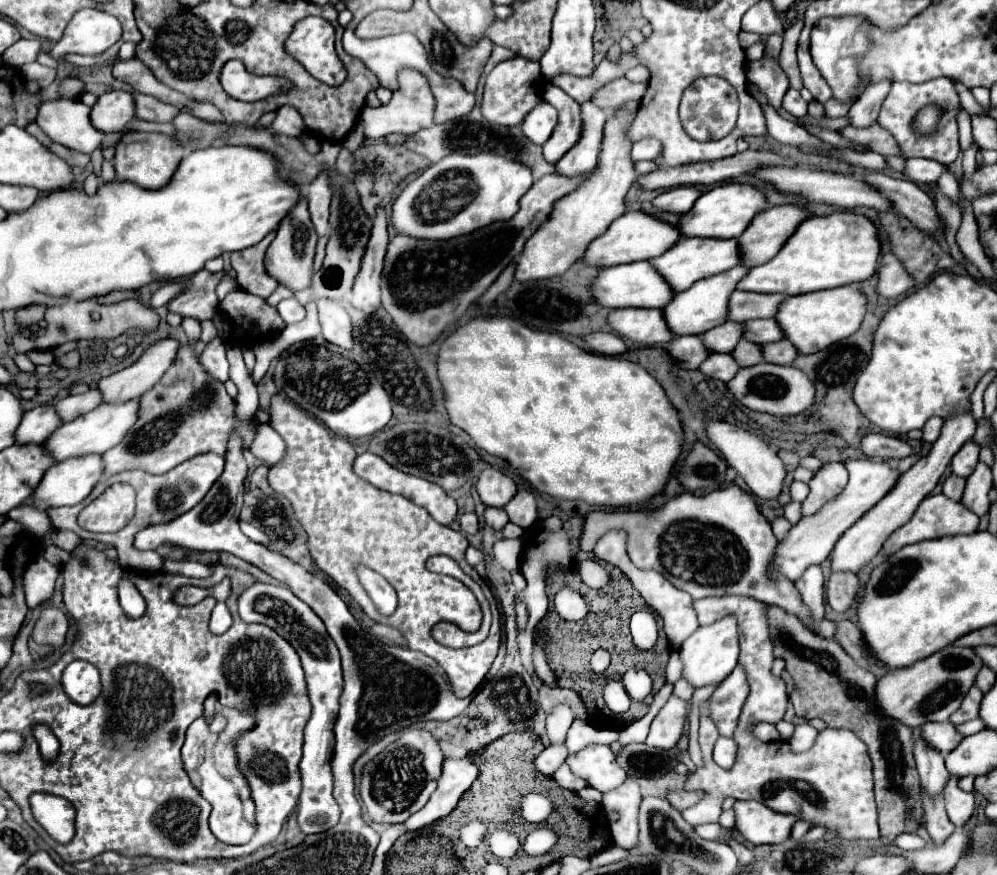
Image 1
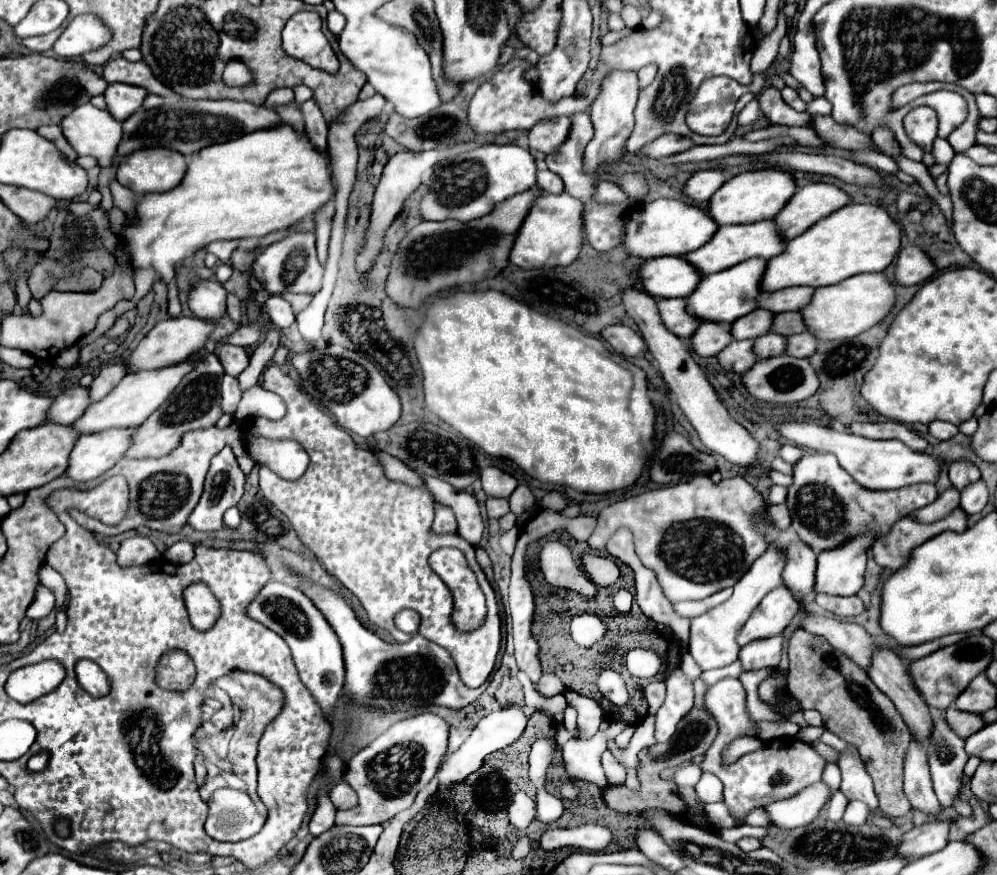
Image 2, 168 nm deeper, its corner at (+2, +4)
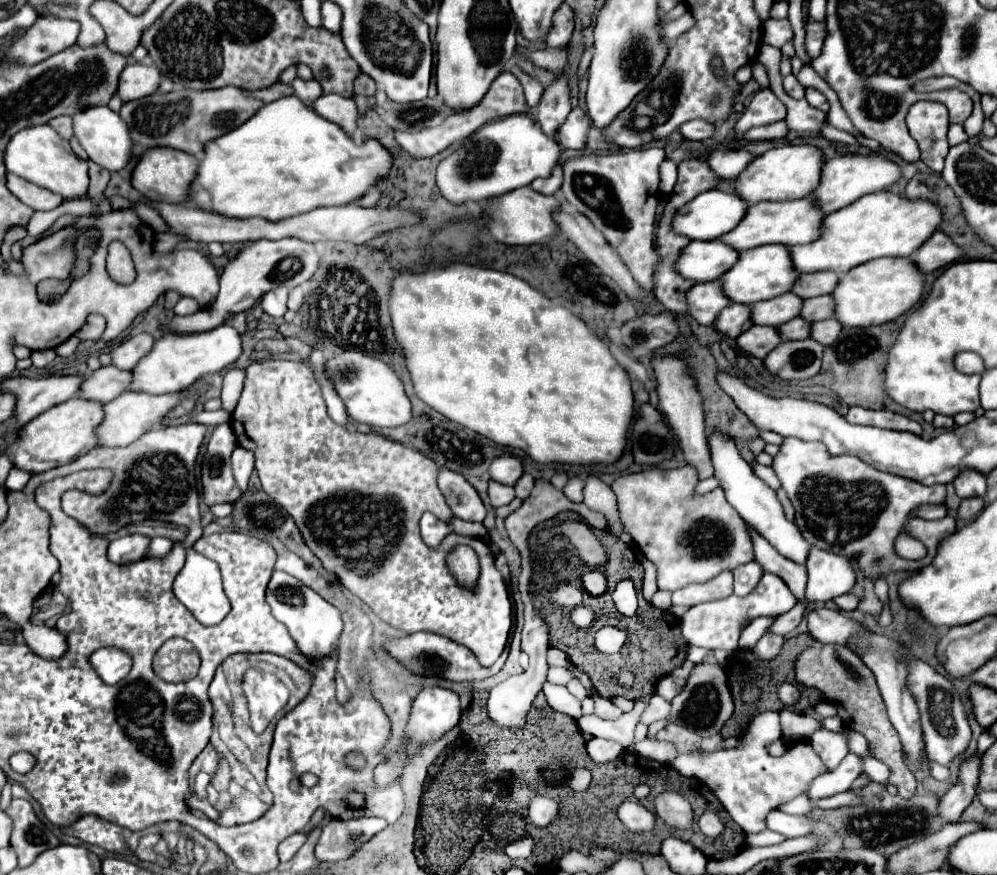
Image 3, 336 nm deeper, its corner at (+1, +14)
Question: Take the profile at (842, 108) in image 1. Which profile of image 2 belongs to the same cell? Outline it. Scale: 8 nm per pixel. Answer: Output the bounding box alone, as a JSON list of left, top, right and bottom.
[806,97,830,115]

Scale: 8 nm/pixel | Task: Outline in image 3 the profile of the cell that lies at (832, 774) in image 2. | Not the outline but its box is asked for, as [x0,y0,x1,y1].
[809,729,849,769]

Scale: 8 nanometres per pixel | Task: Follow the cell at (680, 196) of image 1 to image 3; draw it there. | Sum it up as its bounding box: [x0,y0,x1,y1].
[709,149,755,179]

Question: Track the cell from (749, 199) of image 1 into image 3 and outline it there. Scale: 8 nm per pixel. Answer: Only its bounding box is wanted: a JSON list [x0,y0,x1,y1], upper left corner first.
[737,143,825,205]

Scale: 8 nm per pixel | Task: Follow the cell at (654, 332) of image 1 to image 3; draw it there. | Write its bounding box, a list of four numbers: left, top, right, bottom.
[687,281,731,325]

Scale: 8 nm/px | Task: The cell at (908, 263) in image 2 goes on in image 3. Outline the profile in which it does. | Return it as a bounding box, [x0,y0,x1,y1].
[913,231,963,273]

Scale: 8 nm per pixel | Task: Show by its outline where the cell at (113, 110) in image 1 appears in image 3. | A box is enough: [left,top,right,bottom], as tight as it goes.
[119,63,161,101]

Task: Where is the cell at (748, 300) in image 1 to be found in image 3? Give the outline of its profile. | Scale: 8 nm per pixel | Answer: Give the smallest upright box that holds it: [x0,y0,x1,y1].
[793,271,839,299]

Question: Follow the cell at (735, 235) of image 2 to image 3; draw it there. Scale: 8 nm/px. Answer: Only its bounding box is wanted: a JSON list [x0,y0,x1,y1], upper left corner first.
[721,197,825,251]

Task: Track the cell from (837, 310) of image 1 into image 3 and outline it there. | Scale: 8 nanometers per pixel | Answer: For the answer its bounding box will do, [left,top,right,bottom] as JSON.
[831,257,923,327]

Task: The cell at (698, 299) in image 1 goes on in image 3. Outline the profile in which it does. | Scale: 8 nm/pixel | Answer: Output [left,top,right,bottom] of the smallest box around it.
[721,245,799,305]

